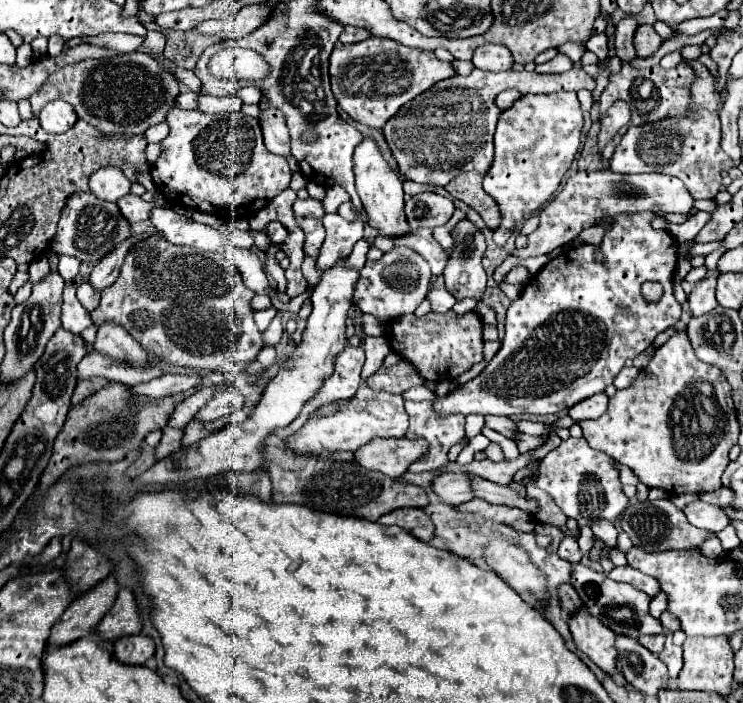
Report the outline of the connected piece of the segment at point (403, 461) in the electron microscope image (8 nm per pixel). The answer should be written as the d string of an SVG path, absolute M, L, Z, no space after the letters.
M373 439L353 453L353 461L369 471L381 471L383 475L397 479L407 471L409 463L413 463L425 451L427 443L423 439Z

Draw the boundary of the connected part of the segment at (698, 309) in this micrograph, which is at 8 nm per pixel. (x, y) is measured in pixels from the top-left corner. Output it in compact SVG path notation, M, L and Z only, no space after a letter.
M709 271L707 277L703 281L699 281L693 291L689 293L687 301L691 307L691 315L693 317L701 317L709 311L713 311L717 307L717 299L715 299L715 283L717 283L717 271Z

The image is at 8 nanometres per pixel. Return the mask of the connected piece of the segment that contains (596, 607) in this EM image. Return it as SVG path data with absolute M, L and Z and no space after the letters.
M581 563L573 565L571 583L577 589L581 601L589 607L591 615L595 615L599 621L603 621L615 633L623 633L629 637L639 637L643 633L651 633L651 635L665 633L661 621L651 617L651 613L649 613L651 597L645 591L641 591L629 583L617 583L617 581L609 579L603 571L595 571L595 569L585 567Z

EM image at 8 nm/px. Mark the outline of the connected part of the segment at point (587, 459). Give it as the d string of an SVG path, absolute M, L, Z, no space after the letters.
M569 437L561 441L559 447L549 451L541 459L537 487L547 491L557 507L569 517L579 523L579 527L593 525L595 521L619 521L621 513L629 507L629 497L621 489L619 469L611 455L605 451L597 451L589 447L585 437Z

